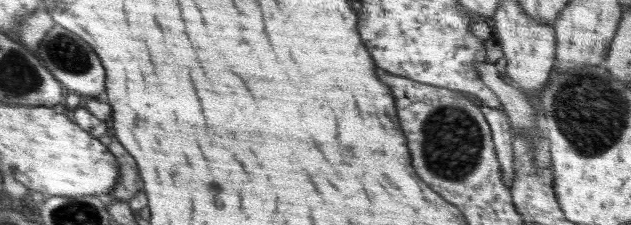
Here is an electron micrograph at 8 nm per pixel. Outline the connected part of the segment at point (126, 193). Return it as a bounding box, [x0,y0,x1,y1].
[106,136,139,202]

